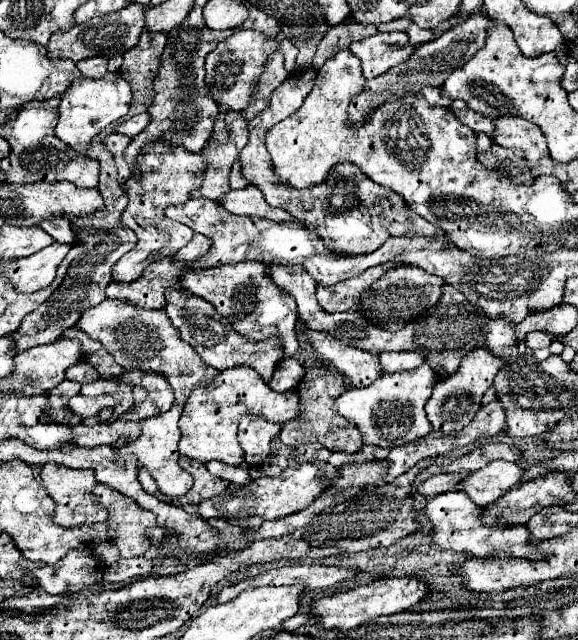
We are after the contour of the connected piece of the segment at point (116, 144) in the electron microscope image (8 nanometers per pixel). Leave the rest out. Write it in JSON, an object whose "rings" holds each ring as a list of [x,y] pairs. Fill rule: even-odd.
{"rings":[[[113,133],[113,135],[107,135],[107,137],[105,137],[105,147],[109,147],[109,151],[111,151],[113,157],[115,157],[121,183],[125,183],[125,179],[131,175],[131,169],[129,169],[129,165],[127,165],[127,161],[125,161],[125,155],[123,155],[123,151],[125,151],[125,147],[127,147],[129,143],[131,143],[131,137],[121,135],[121,133]]]}

